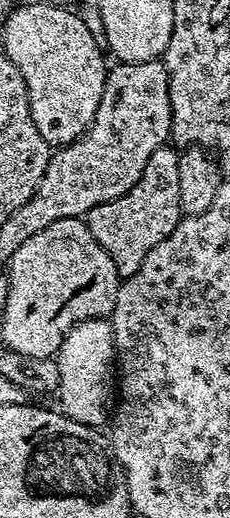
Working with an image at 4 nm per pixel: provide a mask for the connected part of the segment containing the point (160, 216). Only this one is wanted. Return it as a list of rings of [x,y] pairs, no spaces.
[[[164,147],[149,155],[141,179],[125,195],[109,203],[93,207],[86,215],[87,229],[93,239],[113,259],[120,278],[126,279],[141,267],[145,255],[161,243],[177,227],[181,220],[179,196],[177,195],[177,163],[179,153],[174,148]]]

